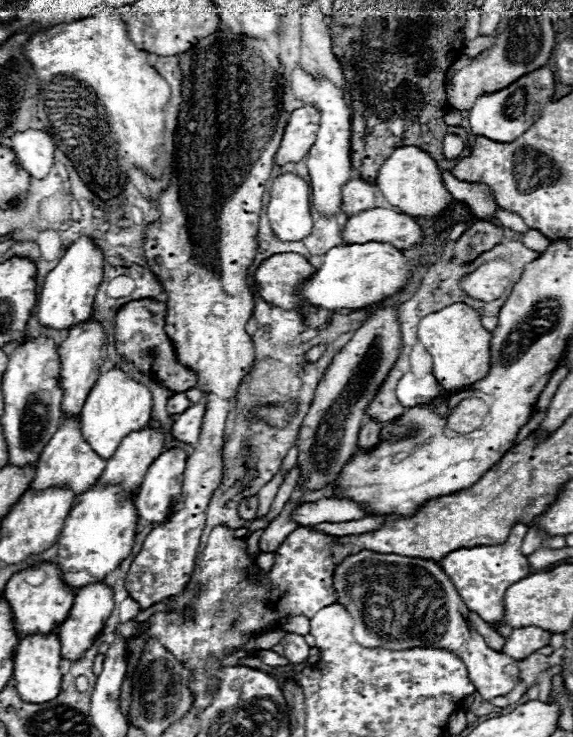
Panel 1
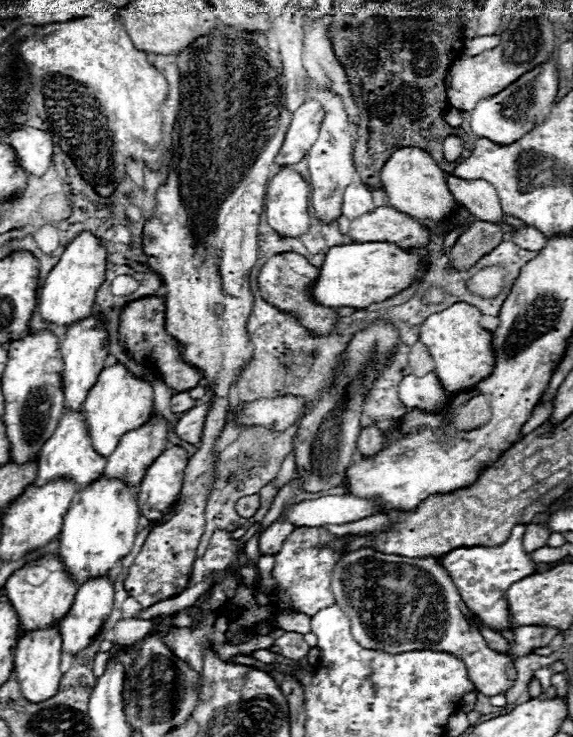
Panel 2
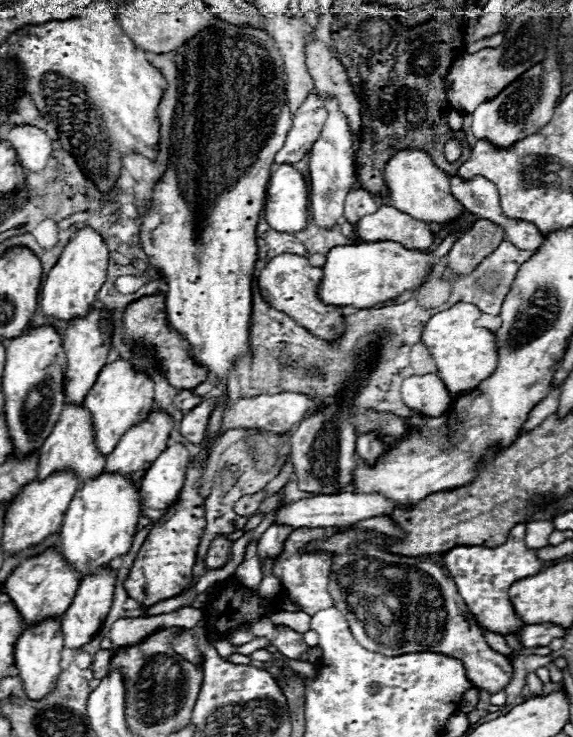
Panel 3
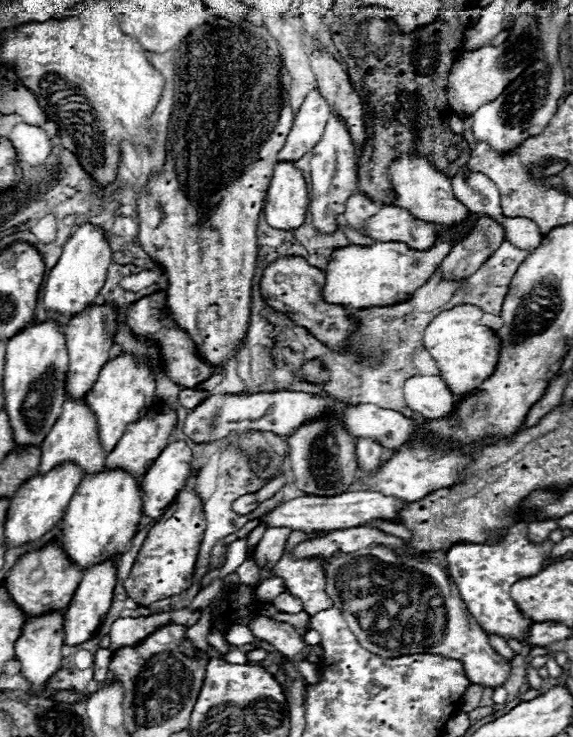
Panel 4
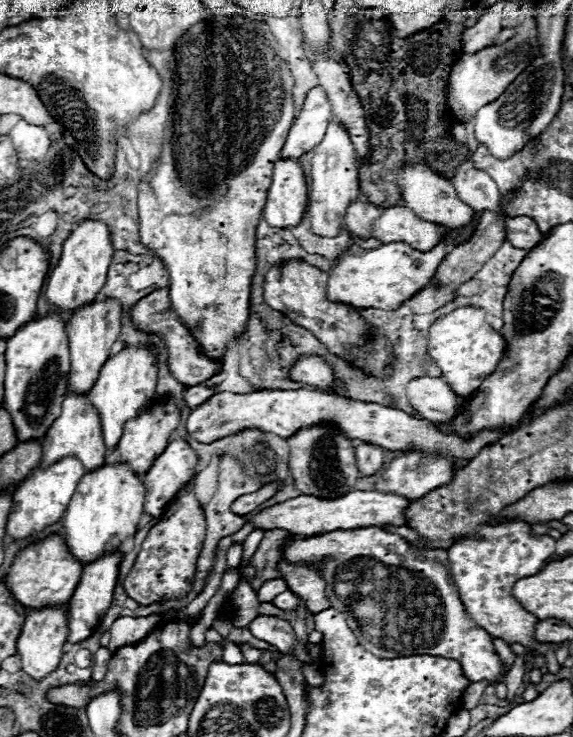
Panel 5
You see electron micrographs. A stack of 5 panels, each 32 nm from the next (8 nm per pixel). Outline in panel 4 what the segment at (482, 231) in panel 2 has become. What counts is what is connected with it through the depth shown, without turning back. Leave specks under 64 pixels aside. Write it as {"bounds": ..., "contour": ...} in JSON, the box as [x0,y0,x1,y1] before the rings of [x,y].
{"bounds":[440,216,504,282],"contour":[[[480,216],[474,230],[460,240],[440,264],[440,278],[460,282],[472,276],[502,244],[504,228],[490,216]]]}

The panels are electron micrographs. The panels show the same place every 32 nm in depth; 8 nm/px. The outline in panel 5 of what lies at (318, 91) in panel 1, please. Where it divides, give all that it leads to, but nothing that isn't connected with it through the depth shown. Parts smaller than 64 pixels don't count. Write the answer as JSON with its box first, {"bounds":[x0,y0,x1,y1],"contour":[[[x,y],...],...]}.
{"bounds":[304,120,360,236],"contour":[[[330,120],[324,140],[315,146],[310,160],[310,170],[304,174],[308,184],[309,203],[306,214],[310,218],[310,228],[318,236],[338,236],[344,230],[344,216],[352,200],[360,196],[358,186],[358,160],[354,144],[346,130]]]}

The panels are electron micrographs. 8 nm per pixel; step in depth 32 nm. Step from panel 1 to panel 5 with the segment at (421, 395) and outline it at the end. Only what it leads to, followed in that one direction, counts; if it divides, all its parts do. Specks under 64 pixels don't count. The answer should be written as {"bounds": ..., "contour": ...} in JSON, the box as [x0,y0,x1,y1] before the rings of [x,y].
{"bounds":[408,378,462,424],"contour":[[[418,378],[408,384],[410,404],[424,420],[436,424],[452,422],[462,410],[462,398],[442,378]]]}

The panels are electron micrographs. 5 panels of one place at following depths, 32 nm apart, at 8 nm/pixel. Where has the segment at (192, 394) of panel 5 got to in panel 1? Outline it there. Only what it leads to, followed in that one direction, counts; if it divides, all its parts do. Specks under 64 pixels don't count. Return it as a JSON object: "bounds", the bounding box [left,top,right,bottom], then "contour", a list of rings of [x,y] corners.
{"bounds":[168,392,192,414],"contour":[[[184,392],[172,394],[170,400],[168,400],[168,412],[170,412],[170,414],[182,414],[182,412],[184,412],[186,408],[190,408],[190,406],[192,406],[192,402],[186,398]]]}

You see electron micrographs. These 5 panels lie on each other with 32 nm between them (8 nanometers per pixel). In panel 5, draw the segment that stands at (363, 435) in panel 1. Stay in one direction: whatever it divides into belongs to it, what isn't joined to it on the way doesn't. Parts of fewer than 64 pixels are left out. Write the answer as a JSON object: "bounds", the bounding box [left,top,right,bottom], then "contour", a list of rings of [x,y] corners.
{"bounds":[356,442,384,478],"contour":[[[362,442],[360,446],[356,446],[356,462],[358,462],[358,470],[360,470],[362,478],[374,476],[382,468],[384,452],[380,446]]]}

